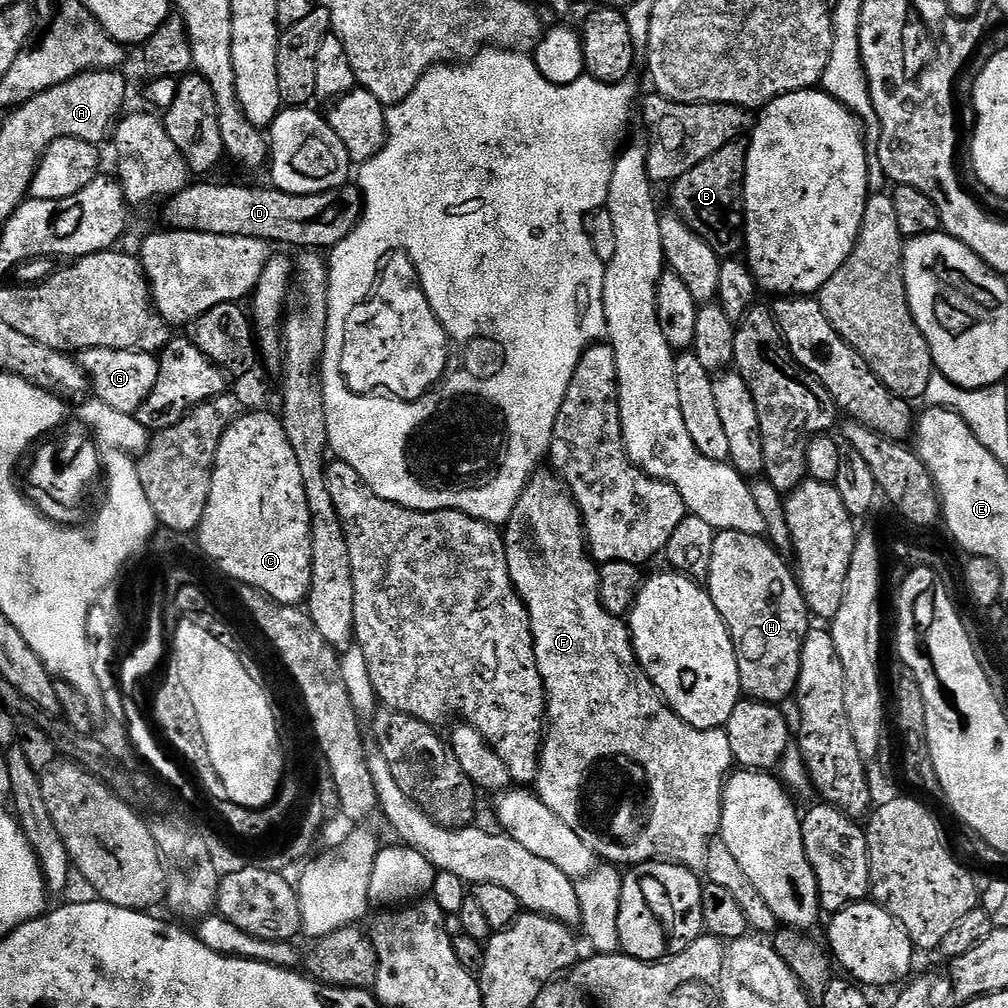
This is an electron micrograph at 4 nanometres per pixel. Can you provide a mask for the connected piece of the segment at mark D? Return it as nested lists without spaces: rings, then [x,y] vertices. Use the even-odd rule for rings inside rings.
[[[189,183],[187,188],[167,197],[163,205],[167,227],[178,232],[258,238],[273,245],[289,244],[292,250],[331,250],[360,220],[362,197],[355,183],[305,196],[279,192],[275,186],[267,187]]]

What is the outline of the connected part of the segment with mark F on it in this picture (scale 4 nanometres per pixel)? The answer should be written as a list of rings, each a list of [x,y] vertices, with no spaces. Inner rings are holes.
[[[543,470],[533,472],[507,524],[502,528],[510,578],[512,585],[516,587],[516,593],[520,595],[520,601],[524,603],[524,609],[528,612],[538,674],[544,680],[546,735],[542,740],[540,764],[536,769],[535,795],[539,796],[543,804],[554,814],[558,814],[558,818],[562,818],[562,822],[566,822],[566,826],[570,826],[570,830],[574,830],[574,834],[578,834],[578,838],[582,838],[582,842],[586,842],[586,846],[590,846],[590,850],[595,852],[601,861],[611,862],[616,866],[631,866],[642,864],[646,860],[667,860],[680,864],[683,868],[700,870],[708,856],[708,839],[711,836],[713,839],[720,831],[724,781],[734,768],[730,738],[724,728],[698,730],[682,718],[678,718],[664,703],[647,674],[642,671],[636,660],[636,651],[632,649],[632,637],[627,623],[621,617],[611,616],[600,601],[600,573],[591,555],[586,551],[586,533],[584,520],[580,517],[580,508],[576,505],[571,491],[562,483],[561,477],[551,471],[548,472]]]

